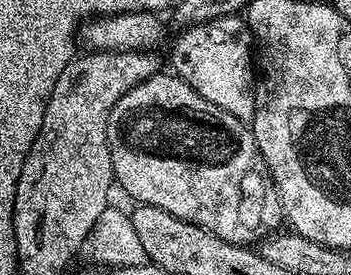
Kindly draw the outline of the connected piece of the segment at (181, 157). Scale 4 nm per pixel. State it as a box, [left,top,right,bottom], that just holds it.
[107,71,284,246]

